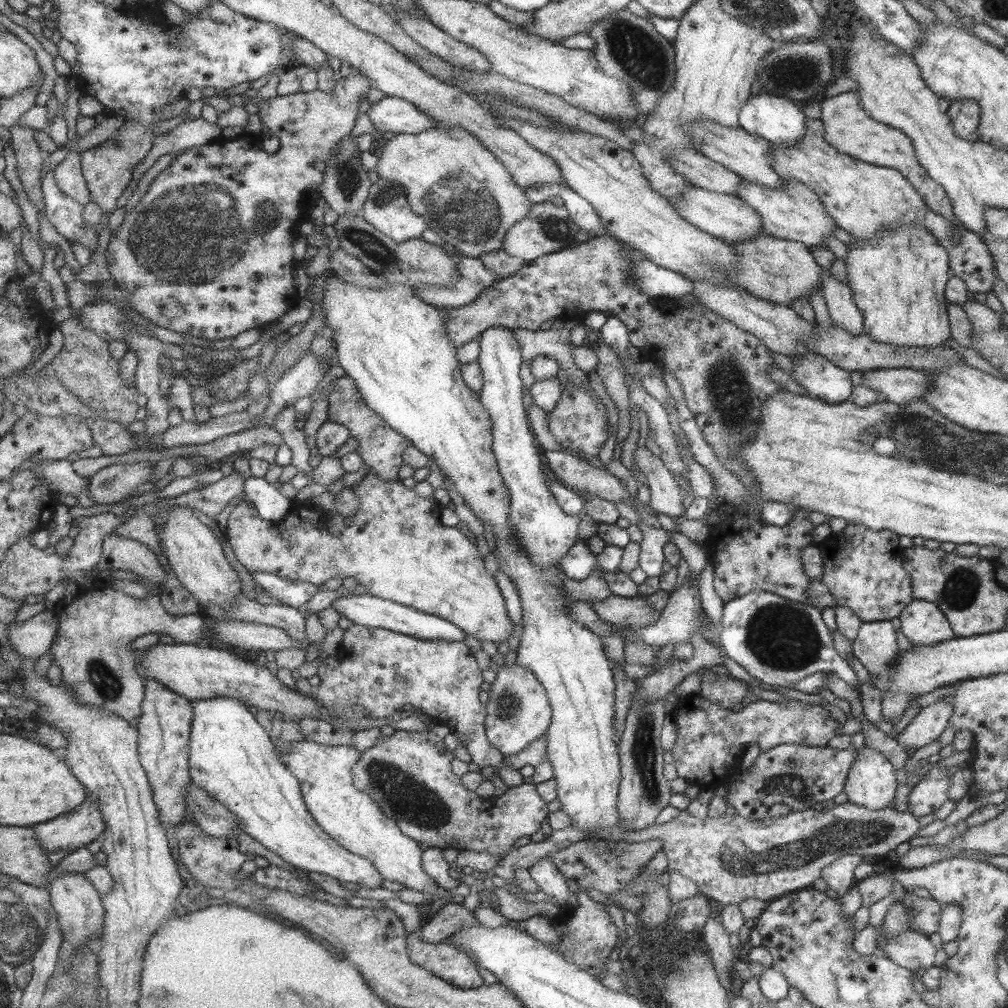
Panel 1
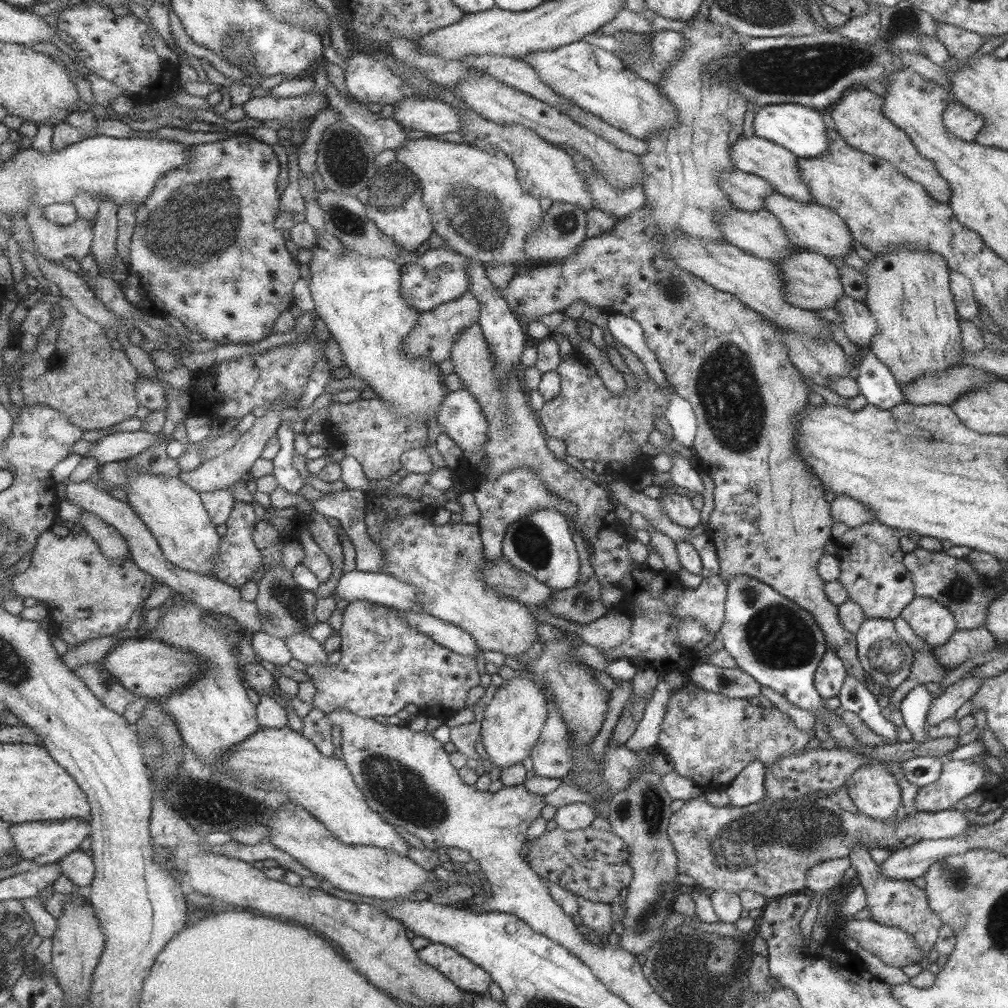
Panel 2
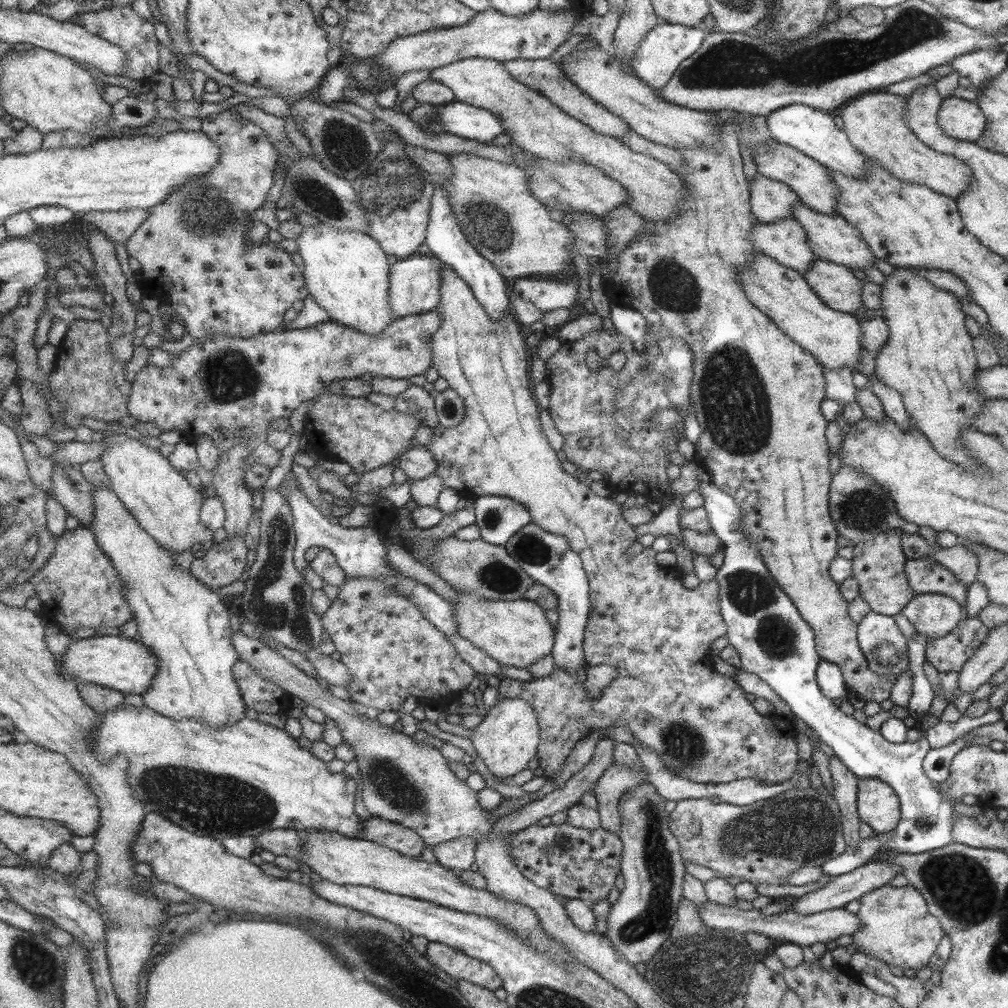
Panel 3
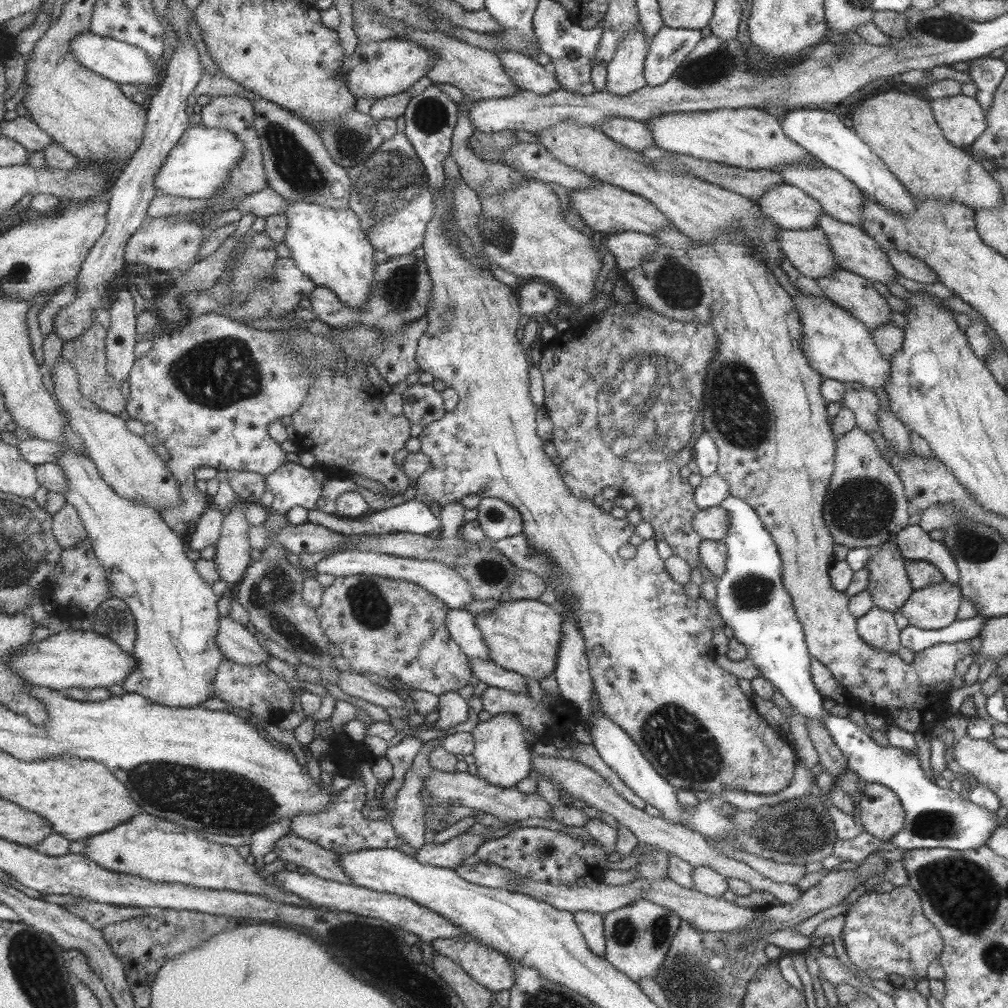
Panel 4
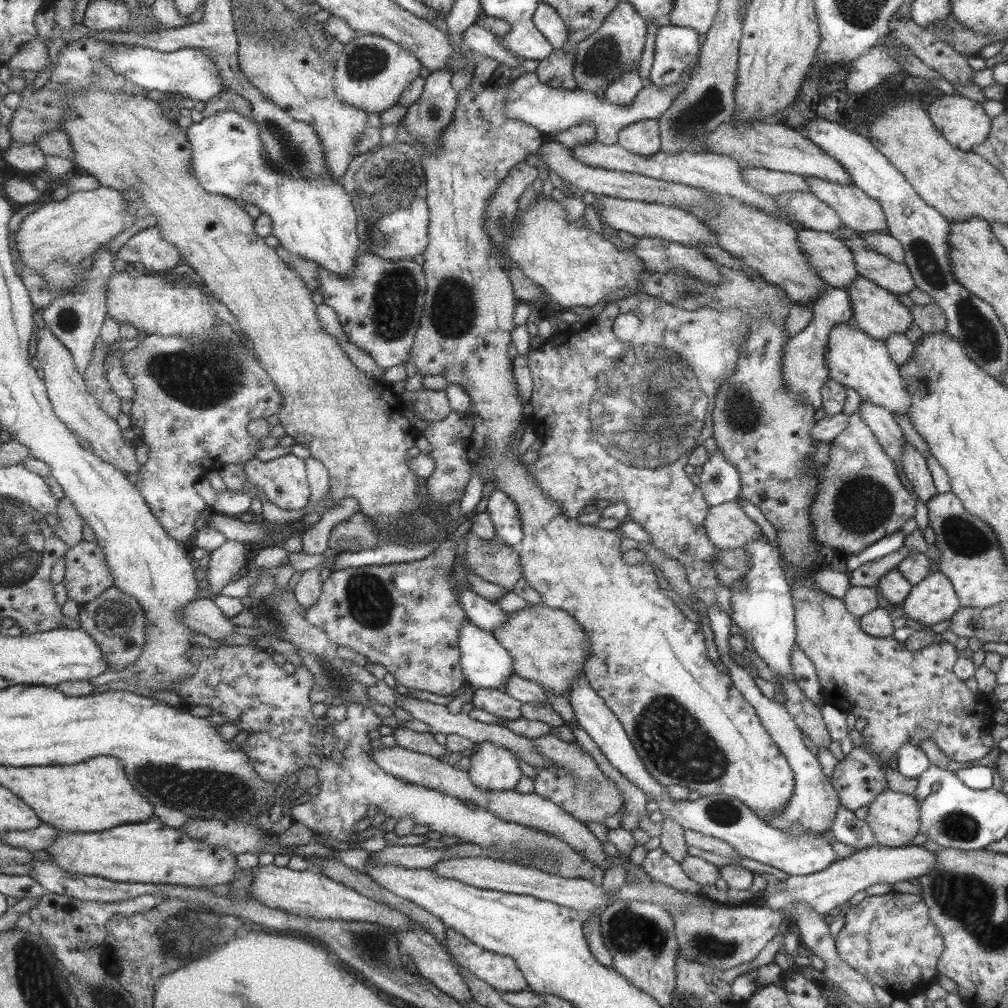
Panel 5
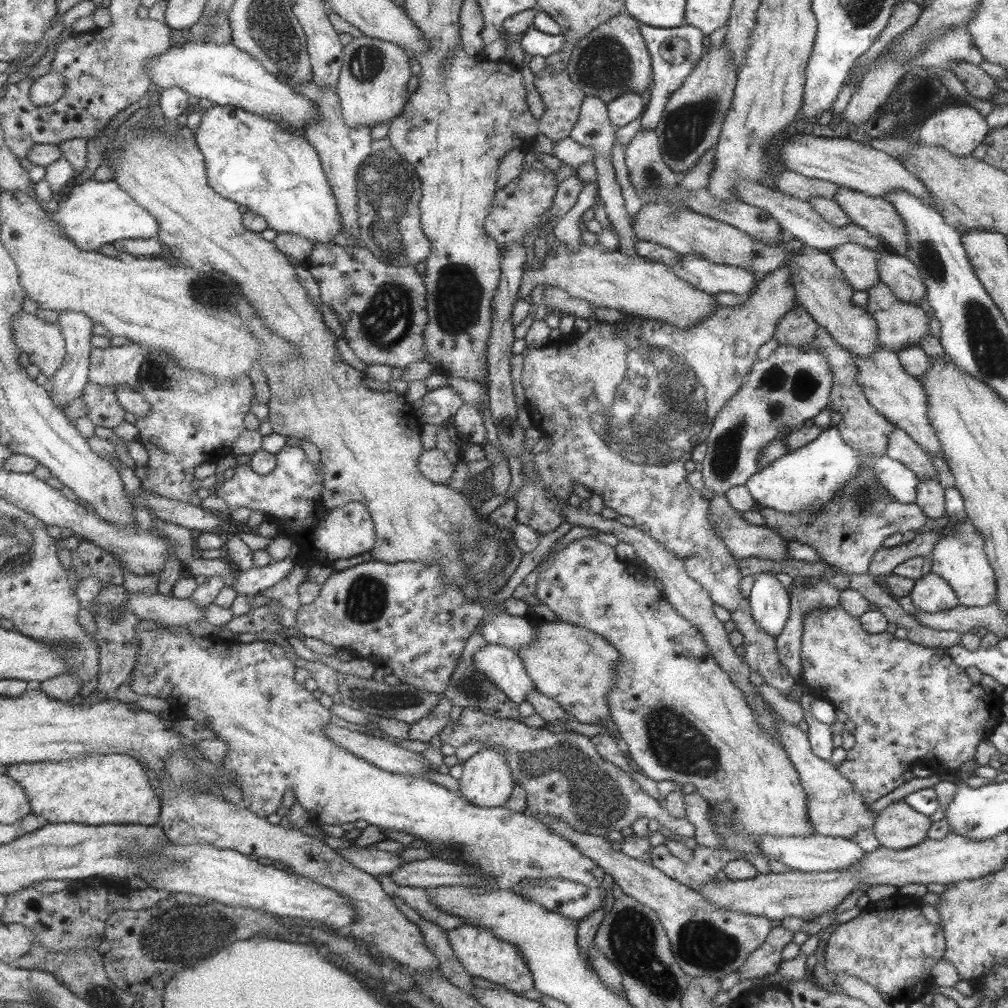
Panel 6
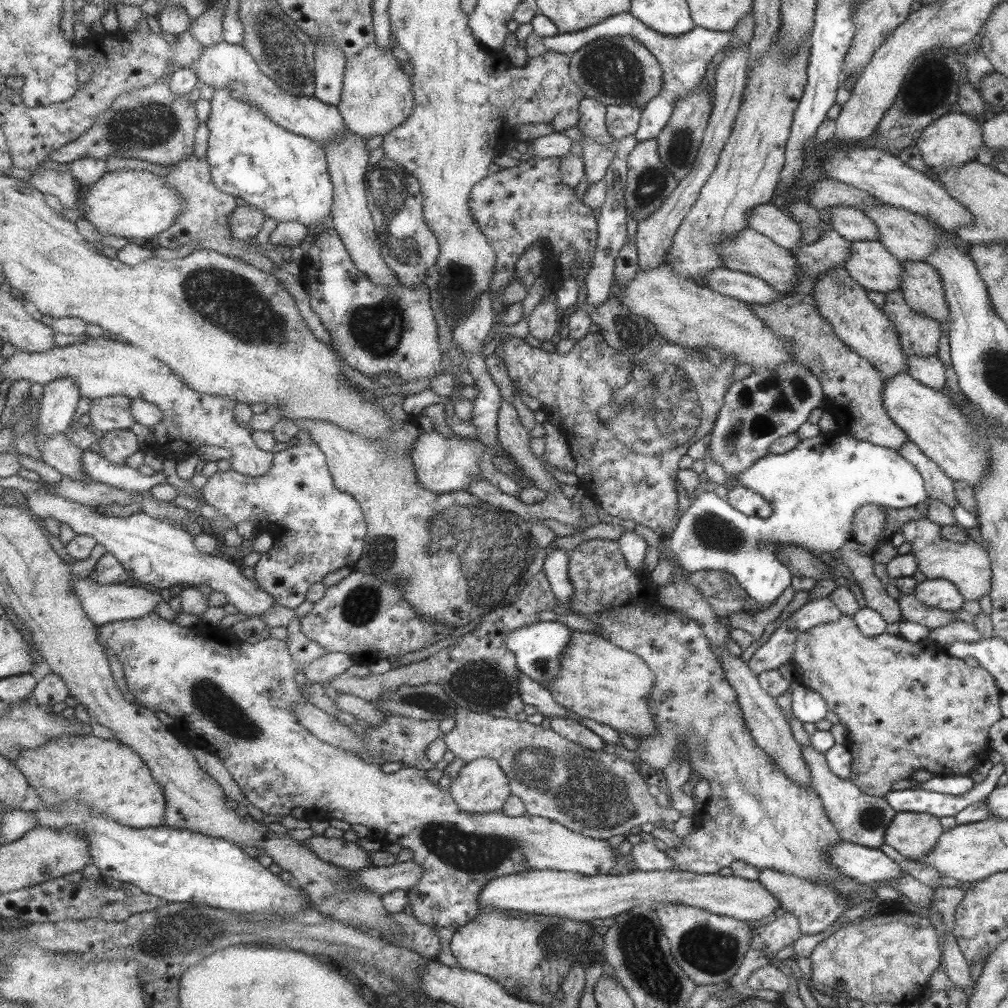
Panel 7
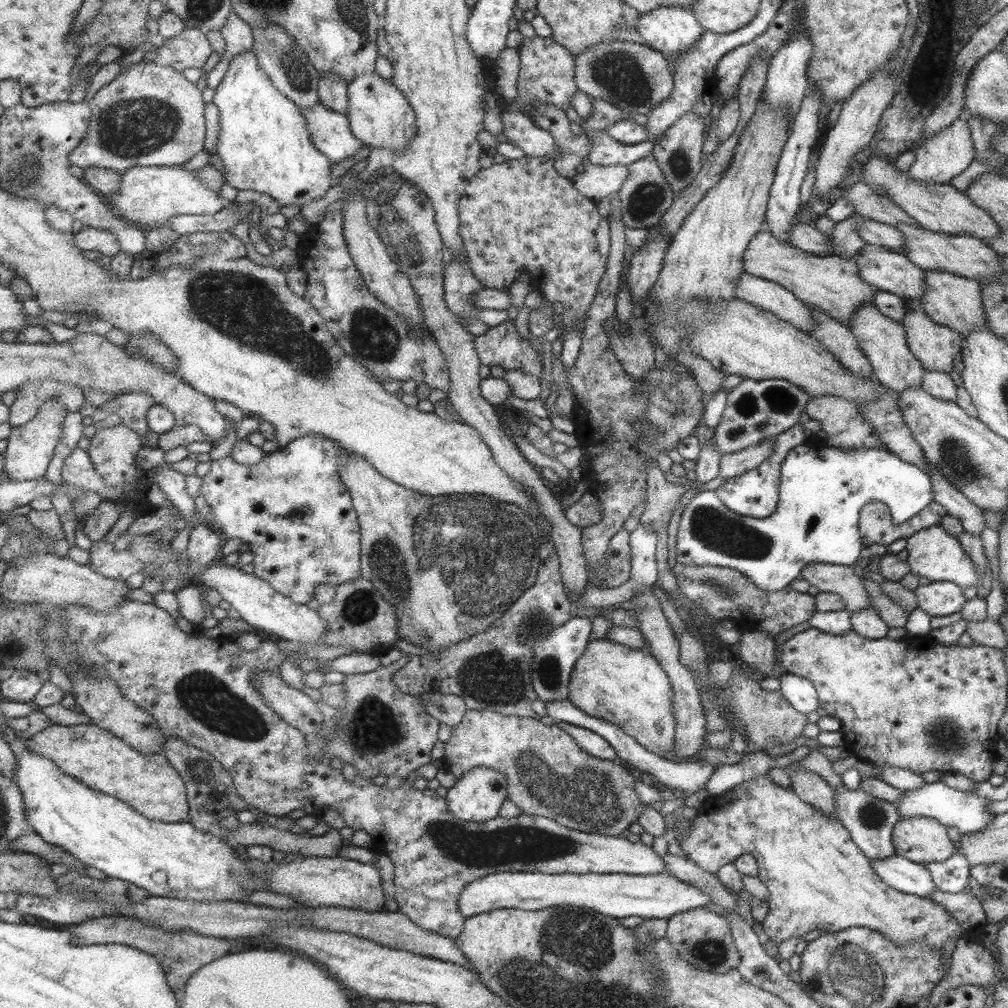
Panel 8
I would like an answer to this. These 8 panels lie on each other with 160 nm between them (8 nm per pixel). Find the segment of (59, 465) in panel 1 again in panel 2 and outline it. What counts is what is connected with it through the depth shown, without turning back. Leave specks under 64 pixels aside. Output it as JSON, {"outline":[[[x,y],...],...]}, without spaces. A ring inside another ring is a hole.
{"outline":[[[66,478],[62,483],[66,487],[68,501],[74,502],[77,506],[93,514],[98,514],[99,518],[102,518],[107,524],[114,526],[125,537],[130,547],[131,563],[136,563],[139,568],[151,573],[151,576],[154,576],[156,580],[169,586],[172,592],[176,592],[184,599],[197,604],[205,612],[214,615],[225,614],[225,616],[236,620],[241,626],[244,626],[249,636],[262,630],[262,620],[255,600],[245,600],[238,588],[227,584],[215,576],[203,576],[202,574],[173,565],[165,557],[159,541],[150,531],[150,528],[129,504],[115,500],[113,496],[110,496],[107,492],[97,488],[95,484],[88,481],[71,482],[69,478]]]}

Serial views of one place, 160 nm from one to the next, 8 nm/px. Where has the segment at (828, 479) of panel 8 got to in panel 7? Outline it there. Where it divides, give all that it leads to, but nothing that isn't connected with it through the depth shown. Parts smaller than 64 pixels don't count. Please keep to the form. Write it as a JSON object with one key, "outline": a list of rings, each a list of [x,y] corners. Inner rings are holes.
{"outline":[[[835,431],[819,432],[818,436],[800,440],[793,450],[784,454],[763,456],[739,475],[739,482],[756,490],[770,503],[771,514],[767,518],[745,516],[731,508],[727,501],[720,500],[716,491],[705,492],[691,500],[689,507],[680,513],[667,546],[677,568],[687,573],[724,570],[760,606],[770,606],[779,600],[779,596],[783,596],[783,592],[791,588],[791,580],[795,580],[787,566],[775,557],[777,548],[795,546],[813,554],[835,554],[846,546],[846,540],[853,534],[851,523],[854,512],[865,503],[904,509],[921,504],[927,498],[921,474],[897,451],[873,445],[869,441],[857,441],[849,435],[840,436]]]}

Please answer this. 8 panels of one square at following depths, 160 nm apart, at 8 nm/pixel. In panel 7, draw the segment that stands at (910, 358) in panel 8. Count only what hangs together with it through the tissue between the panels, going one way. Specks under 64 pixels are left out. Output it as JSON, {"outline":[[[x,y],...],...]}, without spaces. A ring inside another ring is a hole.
{"outline":[[[831,267],[820,274],[810,286],[810,294],[819,316],[832,328],[834,335],[856,355],[870,361],[883,378],[906,372],[907,355],[900,347],[900,340],[894,324],[867,295],[843,267]]]}

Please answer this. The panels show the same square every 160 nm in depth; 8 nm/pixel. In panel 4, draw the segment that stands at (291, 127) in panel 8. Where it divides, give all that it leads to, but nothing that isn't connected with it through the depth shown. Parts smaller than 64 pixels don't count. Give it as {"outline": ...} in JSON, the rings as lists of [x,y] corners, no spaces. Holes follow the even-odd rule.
{"outline":[[[203,124],[189,127],[181,140],[171,149],[160,166],[155,188],[161,194],[206,200],[222,191],[230,181],[230,170],[238,165],[246,151],[242,140],[226,128],[207,128]],[[286,200],[290,207],[285,211],[285,218],[289,220],[290,229],[284,244],[290,249],[292,258],[298,267],[315,282],[316,286],[329,288],[338,300],[349,308],[362,308],[362,304],[370,297],[374,286],[373,250],[374,247],[362,232],[357,214],[349,208],[325,208],[319,204],[307,204],[302,200]]]}

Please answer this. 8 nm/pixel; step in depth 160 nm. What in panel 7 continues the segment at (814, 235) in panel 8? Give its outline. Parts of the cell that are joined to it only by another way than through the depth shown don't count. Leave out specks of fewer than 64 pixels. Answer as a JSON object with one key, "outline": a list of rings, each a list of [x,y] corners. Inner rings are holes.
{"outline":[[[776,201],[760,204],[747,216],[746,227],[770,237],[787,250],[801,247],[801,227],[780,209]]]}

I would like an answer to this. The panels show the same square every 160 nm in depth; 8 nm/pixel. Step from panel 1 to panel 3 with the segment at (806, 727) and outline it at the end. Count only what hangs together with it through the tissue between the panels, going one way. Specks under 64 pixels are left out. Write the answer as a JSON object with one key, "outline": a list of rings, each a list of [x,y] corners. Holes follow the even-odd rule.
{"outline":[[[443,264],[442,269],[442,284],[441,284],[441,302],[435,308],[442,316],[442,323],[437,329],[437,332],[430,340],[430,347],[432,350],[433,366],[437,374],[447,381],[448,388],[454,390],[463,399],[463,420],[451,429],[437,427],[432,430],[433,436],[429,440],[429,444],[424,448],[431,454],[436,469],[433,474],[441,480],[443,488],[455,490],[457,495],[462,499],[474,499],[481,496],[503,496],[513,501],[520,502],[530,514],[531,523],[539,525],[539,528],[546,529],[547,532],[560,534],[567,539],[567,544],[574,550],[581,558],[582,569],[586,571],[586,577],[590,585],[590,604],[593,609],[590,609],[590,616],[586,622],[584,630],[583,648],[585,661],[587,666],[597,666],[598,664],[608,664],[617,669],[617,676],[609,683],[609,686],[601,692],[597,698],[586,698],[584,682],[586,677],[586,669],[579,668],[573,671],[566,671],[563,668],[553,668],[553,671],[546,677],[533,678],[531,681],[519,681],[502,677],[495,682],[495,689],[497,692],[497,700],[505,700],[505,698],[521,698],[532,704],[535,712],[539,712],[539,732],[541,733],[541,742],[538,744],[538,750],[535,758],[543,771],[543,776],[549,777],[557,774],[563,766],[563,762],[567,760],[567,756],[571,754],[571,749],[575,746],[575,742],[583,740],[583,737],[590,734],[592,731],[597,731],[600,728],[608,728],[609,726],[627,726],[631,734],[638,743],[646,746],[649,752],[657,753],[660,761],[664,764],[666,769],[675,773],[681,778],[686,778],[691,782],[701,784],[723,784],[731,782],[732,780],[746,779],[761,781],[765,784],[781,784],[789,781],[791,777],[796,776],[796,769],[799,768],[799,731],[796,730],[796,721],[793,718],[785,718],[784,715],[763,715],[759,712],[759,708],[755,708],[755,700],[743,689],[739,689],[739,685],[735,684],[732,676],[721,675],[715,672],[715,660],[711,659],[711,644],[715,644],[715,640],[719,640],[720,636],[726,634],[726,623],[722,619],[721,605],[718,599],[718,581],[714,578],[707,582],[700,582],[693,589],[687,588],[687,584],[683,584],[683,573],[677,571],[672,567],[664,567],[657,564],[655,556],[659,552],[655,552],[655,548],[647,547],[644,553],[634,557],[627,556],[627,549],[631,548],[631,544],[635,544],[639,540],[639,536],[634,533],[631,524],[625,522],[625,518],[621,516],[621,506],[623,503],[616,504],[609,499],[611,496],[599,496],[599,492],[591,492],[591,484],[589,481],[579,482],[569,474],[566,474],[559,463],[559,458],[555,455],[549,442],[546,440],[544,432],[541,432],[542,422],[539,422],[540,416],[537,412],[537,404],[533,402],[533,396],[529,392],[529,382],[527,382],[527,356],[523,352],[523,338],[519,334],[517,324],[509,318],[511,309],[506,316],[502,316],[499,320],[490,320],[490,315],[478,303],[472,289],[451,269],[447,264]]]}

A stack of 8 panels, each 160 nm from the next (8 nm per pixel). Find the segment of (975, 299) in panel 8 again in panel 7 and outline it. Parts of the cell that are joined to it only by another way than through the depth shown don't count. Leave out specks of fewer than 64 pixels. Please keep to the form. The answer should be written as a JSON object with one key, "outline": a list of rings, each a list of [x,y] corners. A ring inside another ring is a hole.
{"outline":[[[902,261],[901,291],[906,304],[916,313],[945,322],[949,316],[941,276],[923,261]]]}

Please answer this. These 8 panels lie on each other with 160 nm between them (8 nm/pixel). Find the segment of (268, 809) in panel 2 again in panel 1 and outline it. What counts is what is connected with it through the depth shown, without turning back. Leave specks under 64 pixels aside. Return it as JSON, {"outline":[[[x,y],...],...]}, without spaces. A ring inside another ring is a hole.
{"outline":[[[307,740],[298,742],[288,752],[280,752],[280,759],[290,768],[302,784],[302,793],[309,812],[315,817],[318,825],[331,837],[331,840],[342,845],[349,852],[366,857],[381,873],[382,878],[389,882],[399,882],[411,891],[425,894],[429,901],[445,900],[450,903],[450,894],[439,888],[439,885],[422,868],[422,851],[411,837],[404,834],[394,820],[387,818],[386,813],[379,808],[378,803],[353,783],[354,764],[358,763],[360,752],[351,745],[330,747]]]}

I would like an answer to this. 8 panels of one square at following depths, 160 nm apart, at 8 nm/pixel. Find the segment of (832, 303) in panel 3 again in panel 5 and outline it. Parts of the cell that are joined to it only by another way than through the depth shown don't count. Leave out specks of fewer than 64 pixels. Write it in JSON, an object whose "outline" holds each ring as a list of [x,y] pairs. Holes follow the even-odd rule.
{"outline":[[[857,276],[849,287],[845,287],[847,298],[850,300],[851,322],[862,329],[867,336],[884,341],[891,335],[904,334],[909,324],[912,323],[909,311],[898,300],[894,293],[881,288],[874,281],[866,277]]]}

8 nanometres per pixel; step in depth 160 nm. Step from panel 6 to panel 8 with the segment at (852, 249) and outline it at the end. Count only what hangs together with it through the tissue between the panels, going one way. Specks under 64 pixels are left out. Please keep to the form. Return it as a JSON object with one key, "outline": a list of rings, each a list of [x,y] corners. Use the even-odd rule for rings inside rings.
{"outline":[[[865,243],[853,259],[861,279],[876,290],[890,292],[904,299],[919,299],[925,291],[925,271],[902,253]]]}

